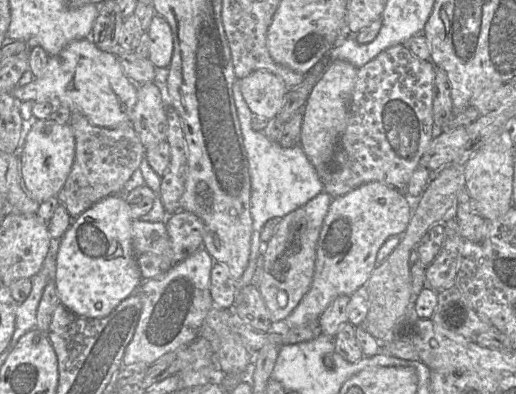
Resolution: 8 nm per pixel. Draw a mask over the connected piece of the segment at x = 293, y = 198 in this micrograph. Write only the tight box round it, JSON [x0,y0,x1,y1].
[232,78,324,288]

